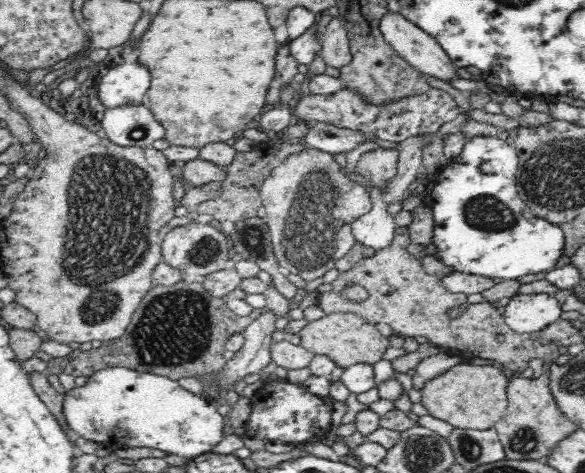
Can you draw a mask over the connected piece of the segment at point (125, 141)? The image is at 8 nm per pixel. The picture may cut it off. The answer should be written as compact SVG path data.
M129 104L105 110L101 130L101 134L106 134L106 138L114 145L124 147L151 147L155 140L165 136L165 127L153 117L147 106Z

